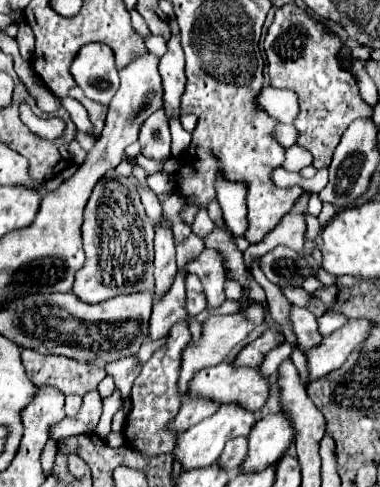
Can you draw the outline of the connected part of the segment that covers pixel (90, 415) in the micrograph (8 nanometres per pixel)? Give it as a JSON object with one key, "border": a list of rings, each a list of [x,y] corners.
{"border":[[[85,394],[83,406],[75,418],[65,418],[51,430],[51,438],[59,440],[61,436],[75,436],[75,434],[89,434],[95,430],[101,416],[101,394]]]}

